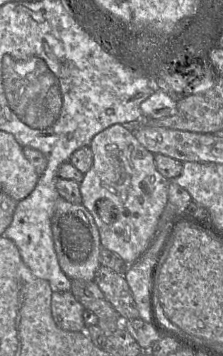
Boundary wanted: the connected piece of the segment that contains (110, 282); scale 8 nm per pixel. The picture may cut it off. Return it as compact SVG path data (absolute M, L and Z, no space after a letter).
M101 265L94 281L123 320L139 318L139 310L123 275Z

